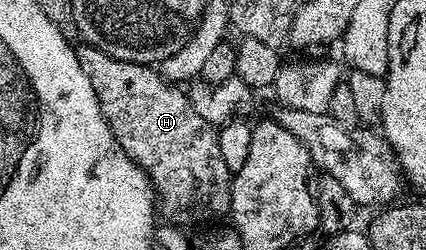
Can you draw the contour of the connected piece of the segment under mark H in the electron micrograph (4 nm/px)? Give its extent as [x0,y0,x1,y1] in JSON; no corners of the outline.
[77,43,233,226]

